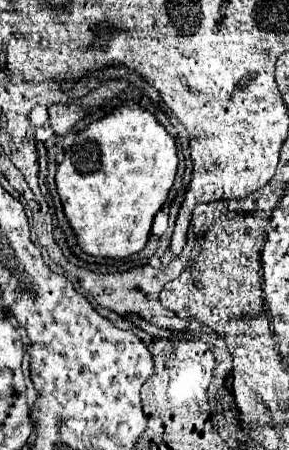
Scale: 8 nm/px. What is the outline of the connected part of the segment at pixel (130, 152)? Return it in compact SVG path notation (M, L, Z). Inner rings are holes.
M135 101L117 105L109 115L93 121L89 127L77 133L75 143L65 151L61 165L57 167L57 193L61 197L69 225L81 249L95 257L129 257L141 251L151 233L151 223L157 211L163 207L169 189L173 187L177 173L177 143L169 131L157 121L157 117Z

